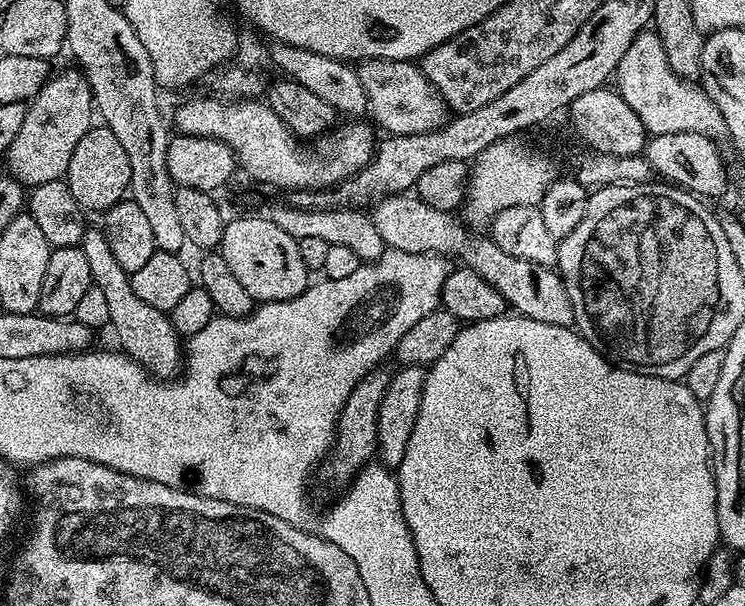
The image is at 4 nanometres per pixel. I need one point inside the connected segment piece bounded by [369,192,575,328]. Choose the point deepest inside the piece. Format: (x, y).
(406, 222)

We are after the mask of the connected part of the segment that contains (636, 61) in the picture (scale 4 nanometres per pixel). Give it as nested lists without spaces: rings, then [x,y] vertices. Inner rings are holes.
[[[645,30],[637,34],[634,42],[622,60],[618,62],[614,77],[615,91],[638,114],[642,126],[652,136],[662,134],[682,134],[693,132],[708,137],[720,138],[725,135],[724,119],[718,114],[718,106],[706,95],[699,83],[684,80],[674,70],[670,70],[670,62],[666,62],[666,50],[662,46],[660,36],[654,30]]]

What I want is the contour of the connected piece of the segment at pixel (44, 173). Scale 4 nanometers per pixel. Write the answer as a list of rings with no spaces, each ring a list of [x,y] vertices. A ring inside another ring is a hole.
[[[71,67],[57,76],[56,73],[51,75],[42,90],[32,97],[26,107],[26,118],[22,118],[22,130],[18,130],[18,138],[14,138],[8,147],[6,171],[29,189],[38,187],[42,182],[64,180],[74,146],[78,146],[82,134],[94,126],[92,87],[79,67]]]

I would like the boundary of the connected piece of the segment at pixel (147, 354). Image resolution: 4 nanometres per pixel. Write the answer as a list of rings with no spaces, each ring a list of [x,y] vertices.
[[[89,227],[79,242],[79,248],[90,261],[92,283],[102,290],[106,297],[106,306],[110,310],[108,323],[111,331],[116,331],[120,339],[119,347],[131,360],[137,360],[148,373],[157,378],[172,378],[182,368],[182,337],[174,330],[169,313],[154,310],[147,302],[142,302],[138,294],[134,294],[129,273],[118,266],[114,253],[110,250],[110,242],[106,242],[103,231],[99,227]]]

